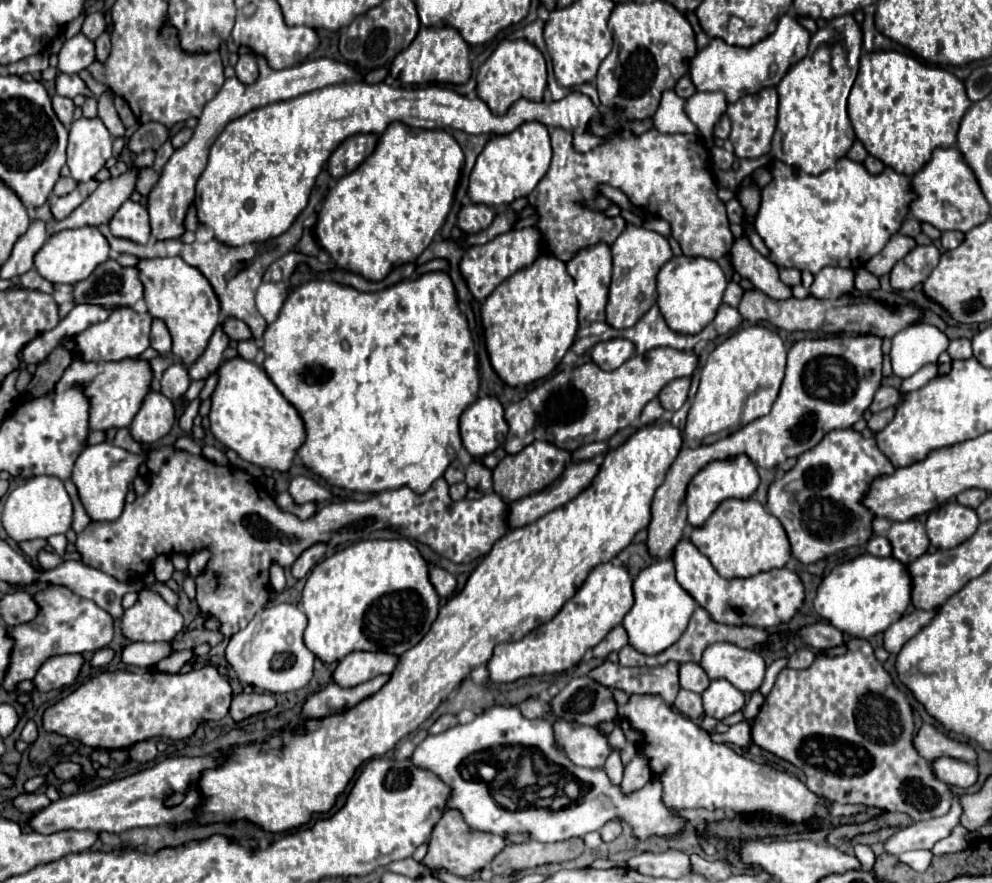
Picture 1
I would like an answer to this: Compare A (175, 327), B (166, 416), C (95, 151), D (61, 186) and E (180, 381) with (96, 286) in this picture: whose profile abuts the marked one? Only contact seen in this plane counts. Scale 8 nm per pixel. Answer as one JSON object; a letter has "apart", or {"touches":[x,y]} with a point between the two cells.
{"A":{"touches":[140,282]},"B":"apart","C":"apart","D":"apart","E":"apart"}

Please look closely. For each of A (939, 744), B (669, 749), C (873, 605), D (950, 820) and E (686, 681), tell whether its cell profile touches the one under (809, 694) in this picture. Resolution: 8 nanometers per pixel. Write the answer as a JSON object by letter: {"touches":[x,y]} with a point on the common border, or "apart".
{"A":{"touches":[917,750]},"B":{"touches":[814,791]},"C":{"touches":[857,637]},"D":{"touches":[937,816]},"E":"apart"}

